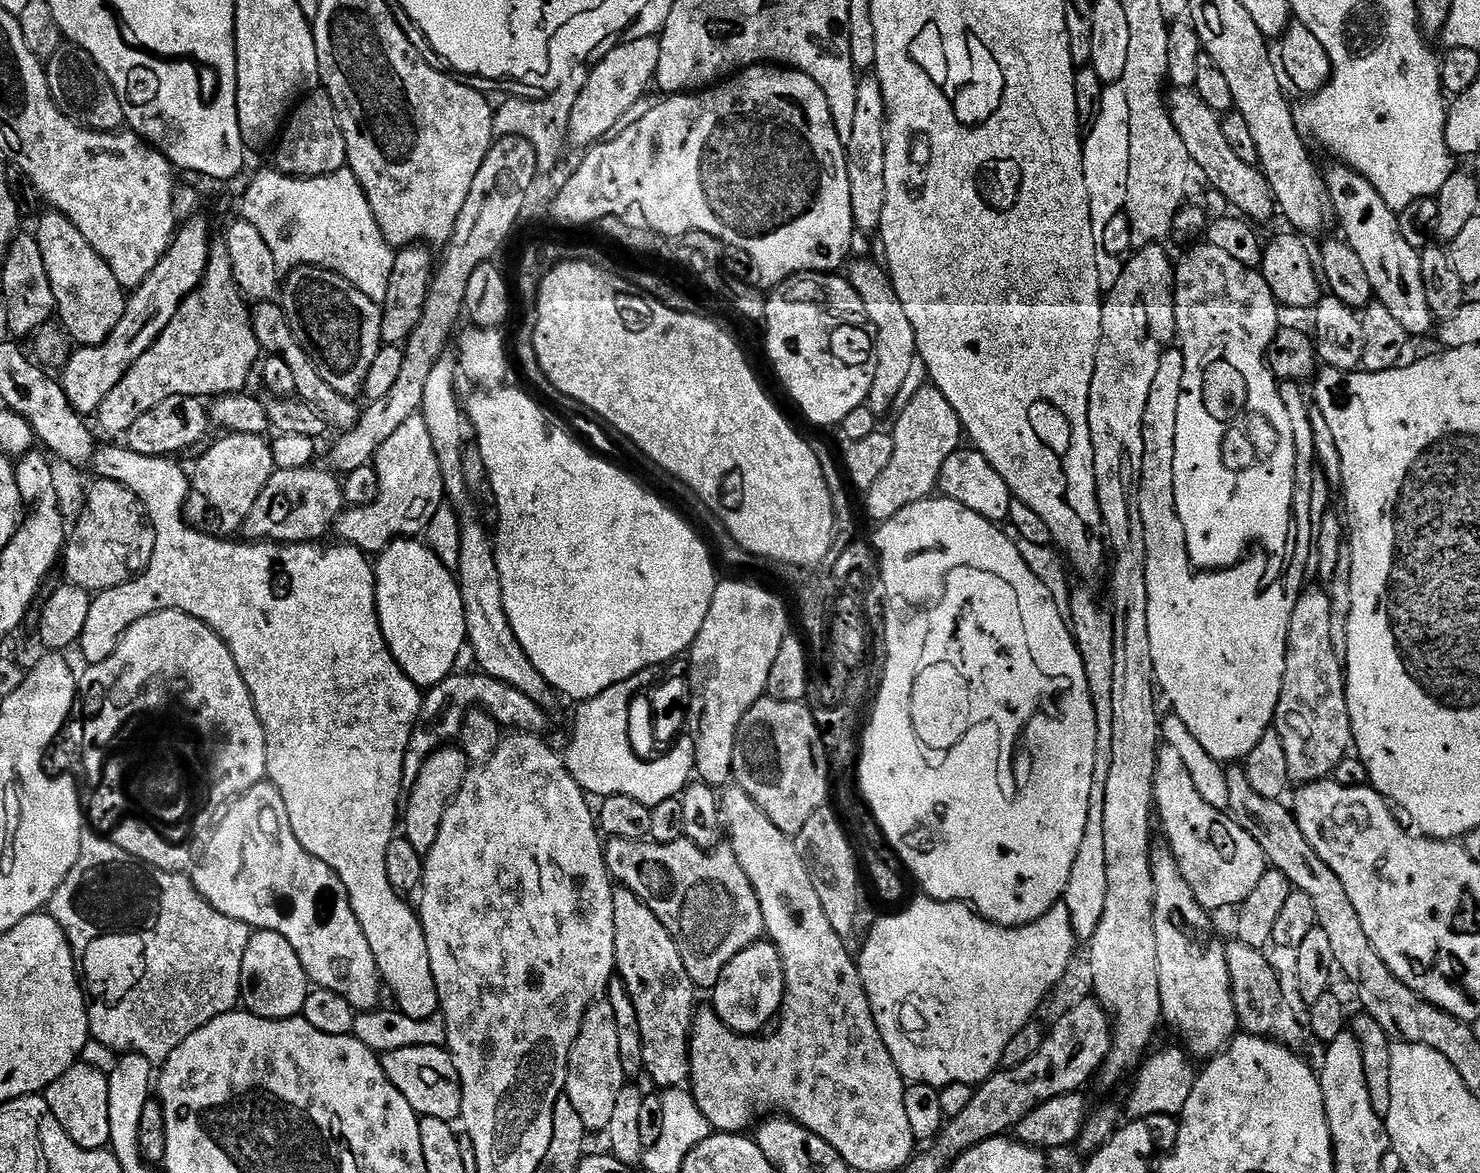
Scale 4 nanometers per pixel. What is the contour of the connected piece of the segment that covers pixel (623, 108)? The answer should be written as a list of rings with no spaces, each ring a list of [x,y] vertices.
[[[656,36],[629,38],[625,44],[611,48],[603,53],[605,56],[596,65],[591,65],[588,81],[574,102],[574,110],[570,110],[568,139],[573,145],[576,143],[580,150],[587,150],[611,137],[621,127],[620,119],[643,98],[658,70],[660,42]]]

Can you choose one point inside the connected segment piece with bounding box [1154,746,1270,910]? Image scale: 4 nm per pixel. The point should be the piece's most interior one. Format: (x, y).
(1221, 863)

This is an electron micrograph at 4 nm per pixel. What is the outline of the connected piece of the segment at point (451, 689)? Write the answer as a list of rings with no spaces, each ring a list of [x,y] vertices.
[[[450,675],[423,693],[420,713],[415,726],[412,727],[408,749],[404,755],[405,785],[410,786],[415,782],[420,768],[427,763],[429,757],[441,748],[451,745],[459,737],[460,729],[464,727],[464,717],[469,710],[483,710],[505,729],[515,730],[520,734],[544,734],[547,730],[549,713],[538,702],[526,698],[526,694],[522,694],[520,690],[498,682],[492,676],[475,675]]]

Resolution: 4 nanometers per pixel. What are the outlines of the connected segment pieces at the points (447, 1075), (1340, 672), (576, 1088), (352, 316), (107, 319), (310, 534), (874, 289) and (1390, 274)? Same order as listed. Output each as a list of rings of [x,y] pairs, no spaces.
[[[438,1045],[410,1046],[406,1049],[396,1049],[385,1052],[382,1056],[384,1073],[394,1086],[410,1102],[417,1116],[442,1118],[449,1122],[460,1120],[462,1110],[462,1086],[458,1078],[458,1066],[454,1066],[454,1058],[447,1047]]]
[[[1308,586],[1301,592],[1290,618],[1286,670],[1274,731],[1282,738],[1282,750],[1286,750],[1288,779],[1295,783],[1297,780],[1300,786],[1329,779],[1338,762],[1342,762],[1353,747],[1346,668],[1334,650],[1330,614],[1329,593],[1323,587]]]
[[[607,998],[595,1000],[582,1018],[578,1038],[568,1059],[566,1074],[566,1095],[578,1110],[585,1128],[589,1133],[603,1133],[610,1126],[610,1117],[614,1115],[614,1105],[618,1094],[626,1087],[626,1077],[622,1070],[622,1053],[618,1051],[618,1022],[614,1018],[614,1006]]]
[[[296,268],[287,273],[282,280],[282,307],[286,318],[292,327],[292,333],[298,338],[298,342],[306,350],[306,354],[312,359],[312,364],[318,370],[318,374],[338,394],[356,398],[364,391],[364,379],[374,362],[374,358],[380,353],[382,341],[382,308],[375,304],[362,290],[358,290],[346,278],[339,276],[337,272],[331,272],[325,268]]]
[[[48,210],[34,229],[34,235],[42,250],[42,262],[46,262],[46,274],[54,290],[63,331],[77,345],[86,348],[106,342],[114,326],[118,326],[118,318],[122,318],[126,299],[126,289],[114,278],[114,270],[86,242],[82,230],[58,211]]]
[[[324,466],[316,467],[273,472],[270,482],[262,494],[258,494],[258,502],[254,502],[254,510],[250,510],[243,525],[248,535],[245,537],[249,541],[279,542],[283,545],[310,544],[320,542],[331,528],[333,531],[346,508],[344,490],[337,473]]]
[[[868,260],[858,261],[852,268],[850,283],[866,306],[876,337],[876,383],[870,390],[866,407],[874,413],[883,414],[891,410],[895,400],[897,407],[908,405],[918,390],[927,385],[929,379],[926,364],[916,354],[914,326],[908,324],[906,310],[902,310],[902,302],[894,290],[891,276],[877,264],[871,264]]]
[[[1336,162],[1333,165],[1333,168],[1326,172],[1326,179],[1328,181],[1328,197],[1332,200],[1334,220],[1340,223],[1340,228],[1344,231],[1343,239],[1352,247],[1354,254],[1358,254],[1362,267],[1366,270],[1366,275],[1370,277],[1373,297],[1379,304],[1386,306],[1386,310],[1390,310],[1390,314],[1394,314],[1394,318],[1398,322],[1402,322],[1409,337],[1416,338],[1416,336],[1426,335],[1431,330],[1432,324],[1434,328],[1434,317],[1430,310],[1430,302],[1426,302],[1426,286],[1422,286],[1420,252],[1414,246],[1410,246],[1410,242],[1406,242],[1406,238],[1402,238],[1399,215],[1393,212],[1390,206],[1386,206],[1382,194],[1378,194],[1378,190],[1374,190],[1371,182],[1343,162]]]

